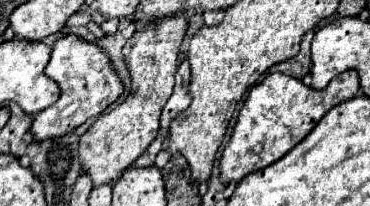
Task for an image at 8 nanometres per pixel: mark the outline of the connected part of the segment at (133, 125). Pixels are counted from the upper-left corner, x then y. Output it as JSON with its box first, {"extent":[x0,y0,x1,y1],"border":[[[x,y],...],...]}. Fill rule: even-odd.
{"extent":[79,17,187,187],"border":[[[171,17],[171,21],[163,21],[155,29],[137,29],[123,47],[123,59],[131,75],[129,95],[121,105],[101,115],[79,141],[79,163],[83,173],[91,177],[93,187],[113,183],[157,137],[161,109],[175,85],[177,57],[185,31],[187,19]]]}

